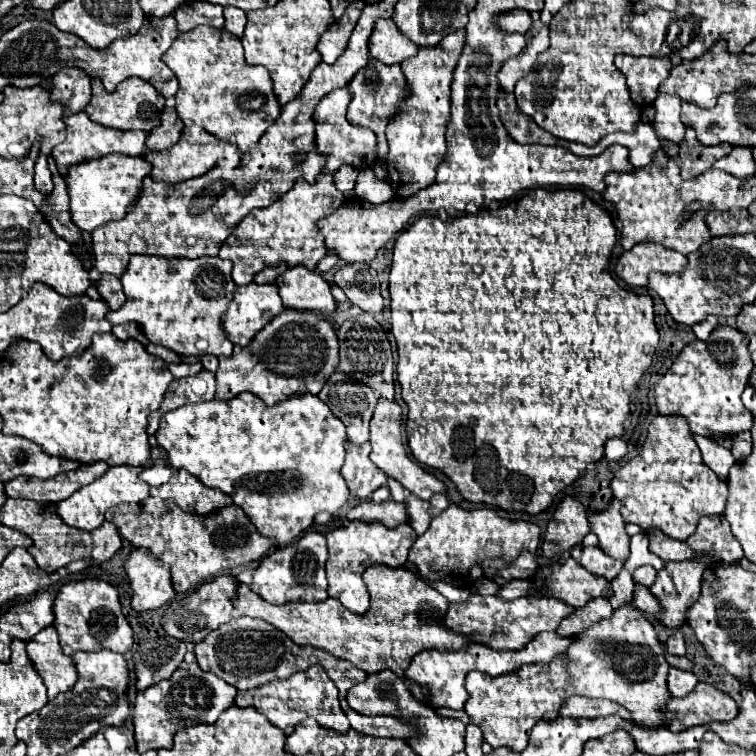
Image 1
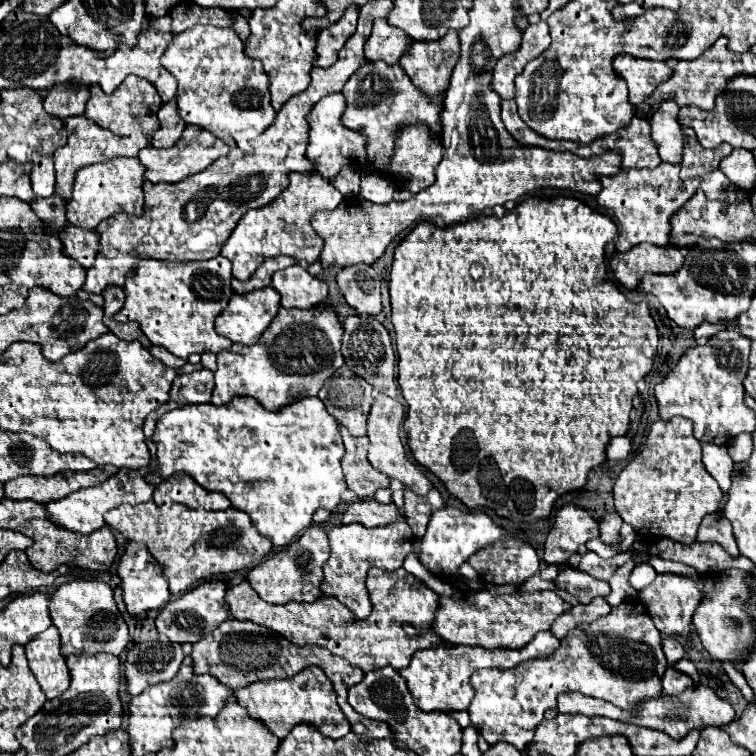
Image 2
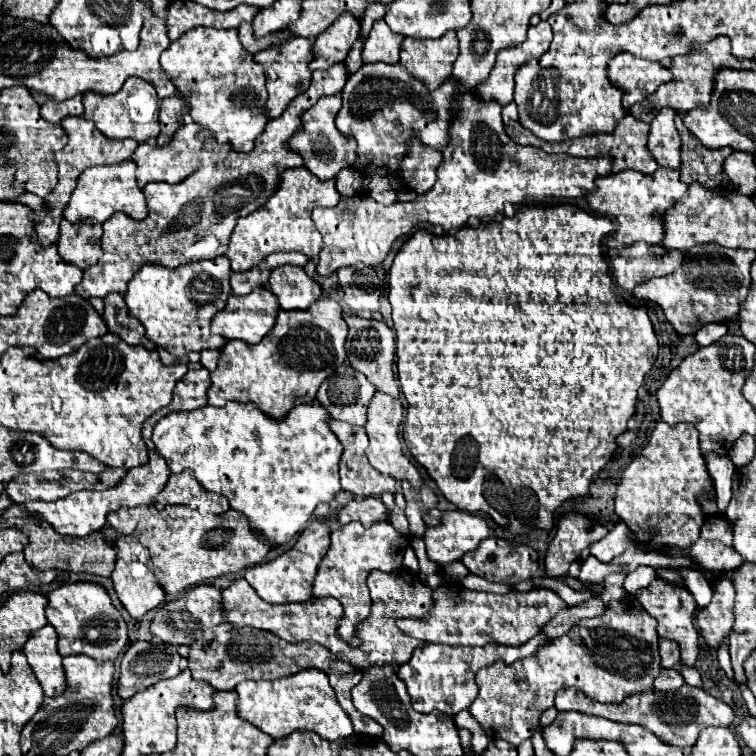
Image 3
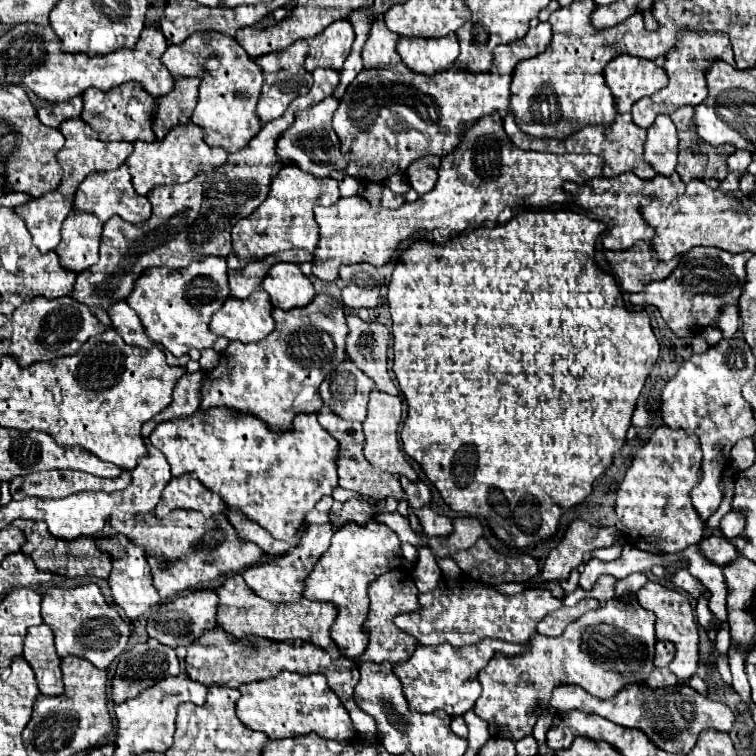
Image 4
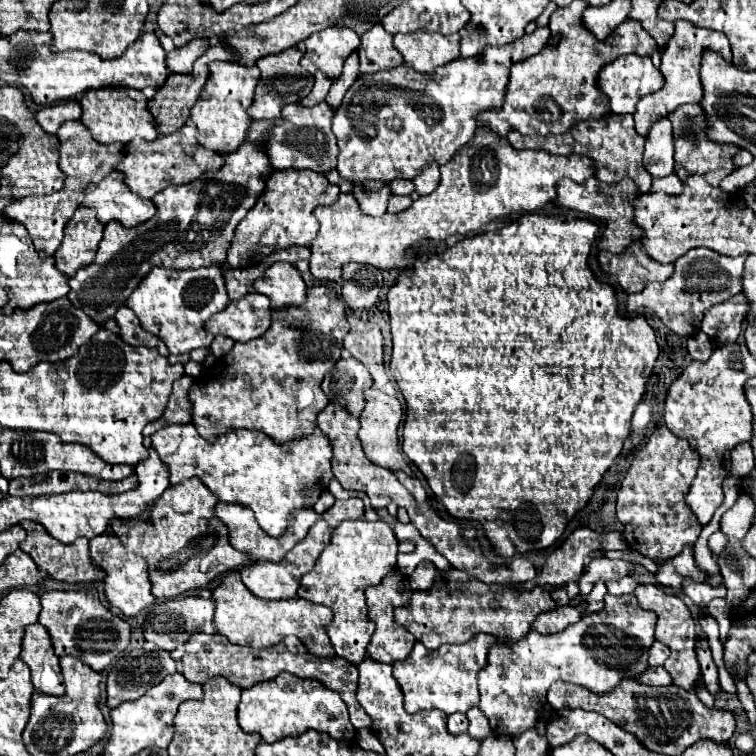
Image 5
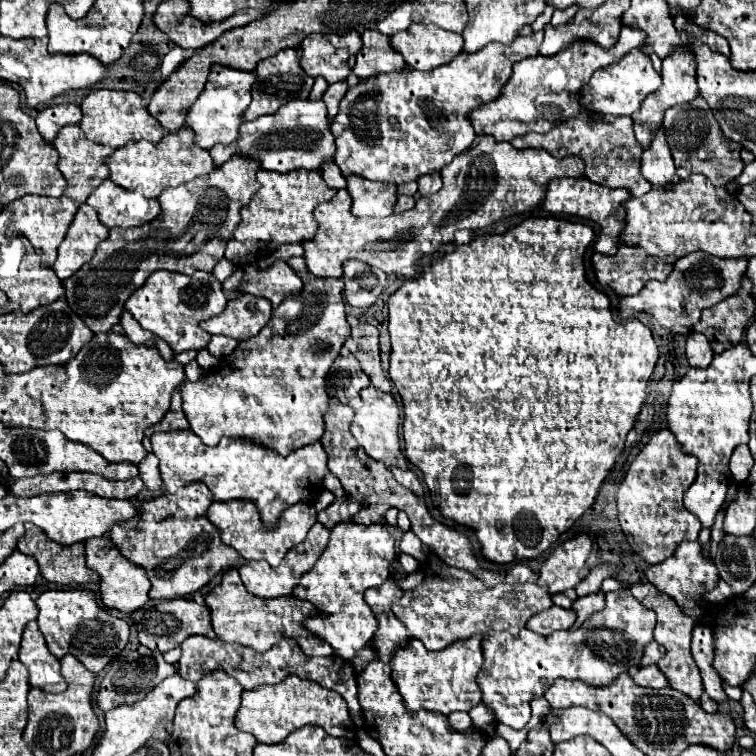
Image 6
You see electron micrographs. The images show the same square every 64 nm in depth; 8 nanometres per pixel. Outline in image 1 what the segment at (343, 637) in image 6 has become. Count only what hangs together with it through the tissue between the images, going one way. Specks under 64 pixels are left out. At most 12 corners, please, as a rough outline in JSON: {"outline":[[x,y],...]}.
{"outline":[[352,520],[326,534],[328,596],[364,614],[362,574],[400,568],[416,542],[408,524]]}

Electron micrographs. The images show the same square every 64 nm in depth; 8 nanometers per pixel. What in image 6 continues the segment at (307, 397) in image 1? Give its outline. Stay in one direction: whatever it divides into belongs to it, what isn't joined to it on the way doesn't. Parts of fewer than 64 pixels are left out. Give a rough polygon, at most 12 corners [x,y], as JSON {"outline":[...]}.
{"outline":[[190,430],[158,432],[166,492],[204,482],[214,500],[248,498],[276,526],[316,496],[320,442],[286,458],[260,444],[214,448]]}

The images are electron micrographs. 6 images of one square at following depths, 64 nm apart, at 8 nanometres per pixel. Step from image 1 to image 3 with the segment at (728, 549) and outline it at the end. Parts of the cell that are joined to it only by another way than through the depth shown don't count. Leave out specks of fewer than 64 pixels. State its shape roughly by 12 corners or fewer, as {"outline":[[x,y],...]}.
{"outline":[[708,516],[702,538],[732,546],[732,532],[724,518]]}

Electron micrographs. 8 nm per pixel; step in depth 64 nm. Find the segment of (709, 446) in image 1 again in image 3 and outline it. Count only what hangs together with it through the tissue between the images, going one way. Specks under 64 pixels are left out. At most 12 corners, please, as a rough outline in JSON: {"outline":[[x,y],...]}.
{"outline":[[708,454],[706,466],[714,480],[718,510],[730,500],[734,464]]}

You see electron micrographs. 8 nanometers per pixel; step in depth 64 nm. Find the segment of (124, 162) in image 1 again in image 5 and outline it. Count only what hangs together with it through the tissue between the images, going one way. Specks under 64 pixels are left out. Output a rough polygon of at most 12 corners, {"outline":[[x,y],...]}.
{"outline":[[120,172],[86,192],[102,224],[126,228],[156,214],[154,202],[130,192]]}

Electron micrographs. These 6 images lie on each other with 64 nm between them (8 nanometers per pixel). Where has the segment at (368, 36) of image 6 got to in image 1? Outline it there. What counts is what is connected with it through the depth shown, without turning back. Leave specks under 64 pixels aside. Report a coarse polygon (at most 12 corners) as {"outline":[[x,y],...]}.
{"outline":[[376,20],[370,56],[398,64],[418,46],[392,20]]}

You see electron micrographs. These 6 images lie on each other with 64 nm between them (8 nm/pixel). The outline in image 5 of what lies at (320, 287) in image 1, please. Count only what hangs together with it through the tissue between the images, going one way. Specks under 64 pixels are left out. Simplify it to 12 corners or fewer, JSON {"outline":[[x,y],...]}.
{"outline":[[274,262],[254,280],[274,310],[300,306],[306,290],[290,262]]}

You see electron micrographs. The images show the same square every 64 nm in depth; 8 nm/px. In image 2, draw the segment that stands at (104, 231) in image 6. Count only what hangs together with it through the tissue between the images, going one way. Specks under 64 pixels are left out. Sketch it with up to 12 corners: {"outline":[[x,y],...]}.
{"outline":[[68,224],[58,234],[64,254],[92,268],[98,232]]}

